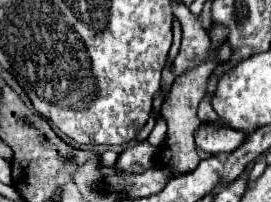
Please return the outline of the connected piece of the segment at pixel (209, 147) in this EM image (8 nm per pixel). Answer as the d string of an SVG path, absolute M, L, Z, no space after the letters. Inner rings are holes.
M200 124L196 130L196 144L208 154L228 154L244 142L246 134L222 124Z

